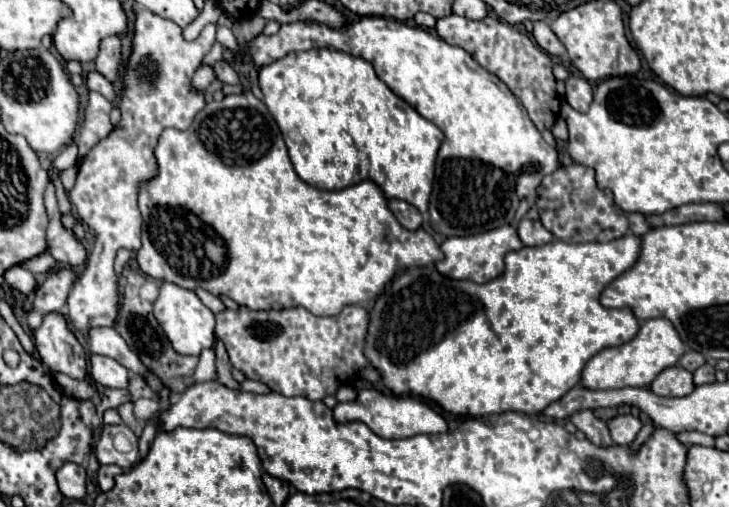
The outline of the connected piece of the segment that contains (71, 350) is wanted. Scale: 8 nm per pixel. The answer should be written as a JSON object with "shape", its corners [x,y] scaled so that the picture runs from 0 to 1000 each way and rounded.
{"shape":[[[70,615],[59,627],[59,639],[45,655],[45,675],[56,714],[70,734],[84,734],[106,750],[119,742],[117,690],[84,615]]]}

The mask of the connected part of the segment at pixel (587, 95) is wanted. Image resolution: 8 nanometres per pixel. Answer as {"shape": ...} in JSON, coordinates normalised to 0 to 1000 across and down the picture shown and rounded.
{"shape":[[[781,150],[775,158],[775,170],[778,170],[775,197],[794,221],[808,217],[808,205],[813,197],[813,174],[808,170],[808,162],[797,150]]]}

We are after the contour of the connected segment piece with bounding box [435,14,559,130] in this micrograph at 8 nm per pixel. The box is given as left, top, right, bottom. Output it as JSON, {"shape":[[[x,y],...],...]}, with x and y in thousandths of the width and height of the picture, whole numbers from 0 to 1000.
{"shape":[[[619,28],[619,32],[602,36],[597,59],[602,63],[602,71],[610,83],[616,83],[621,91],[632,91],[665,138],[671,138],[674,146],[687,154],[687,162],[693,162],[698,170],[698,178],[704,178],[704,185],[709,185],[709,193],[717,205],[717,213],[723,217],[728,241],[739,256],[759,249],[759,241],[767,229],[767,189],[764,189],[764,174],[761,174],[759,122],[756,122],[753,107],[748,107],[748,99],[742,99],[737,87],[728,83],[728,75],[723,67],[715,67],[712,59],[706,59],[695,43],[687,43],[676,28],[665,32],[663,39],[643,39],[643,36]]]}

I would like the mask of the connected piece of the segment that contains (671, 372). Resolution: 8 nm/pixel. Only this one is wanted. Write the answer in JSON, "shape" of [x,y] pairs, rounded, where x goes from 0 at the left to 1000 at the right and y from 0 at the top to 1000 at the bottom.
{"shape":[[[934,722],[912,726],[893,757],[893,773],[898,773],[901,781],[912,781],[912,785],[945,781],[953,765],[956,761],[951,753],[951,738]]]}

